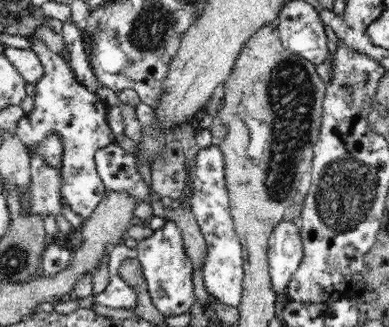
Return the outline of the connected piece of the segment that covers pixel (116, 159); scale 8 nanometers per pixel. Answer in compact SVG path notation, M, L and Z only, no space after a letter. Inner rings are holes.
M119 142L95 152L94 160L106 192L130 192L139 204L151 201L147 183L137 170L134 155L127 153Z

